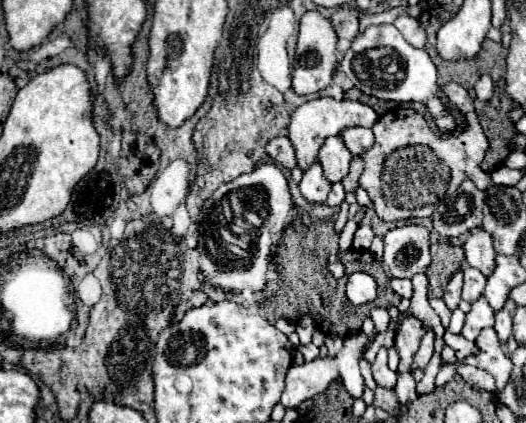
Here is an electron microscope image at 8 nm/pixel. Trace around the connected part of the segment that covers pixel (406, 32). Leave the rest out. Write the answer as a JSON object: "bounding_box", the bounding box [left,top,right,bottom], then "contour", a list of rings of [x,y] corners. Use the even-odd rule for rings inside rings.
{"bounding_box":[393,16,427,48],"contour":[[[399,16],[393,24],[397,26],[397,30],[403,34],[403,38],[409,44],[413,44],[415,48],[423,48],[425,46],[425,40],[427,40],[425,38],[425,30],[421,28],[421,24],[415,18],[411,18],[411,16]]]}

